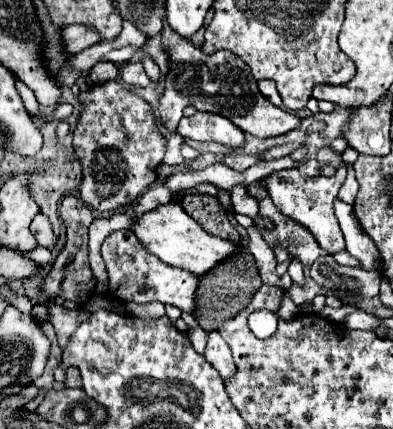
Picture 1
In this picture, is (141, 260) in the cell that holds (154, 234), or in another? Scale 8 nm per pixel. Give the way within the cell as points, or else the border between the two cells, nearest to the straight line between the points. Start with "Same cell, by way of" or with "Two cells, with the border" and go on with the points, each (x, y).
Two cells, with the border (130, 229), (136, 235), (140, 244), (150, 254), (153, 254), (166, 264), (188, 270), (188, 272), (192, 272), (192, 274), (199, 277)

